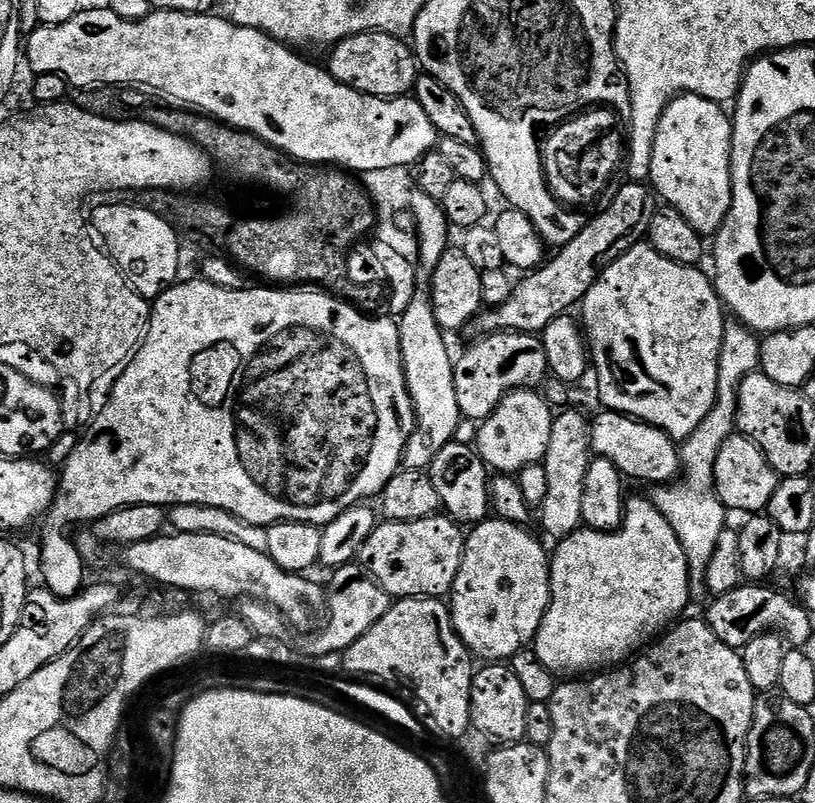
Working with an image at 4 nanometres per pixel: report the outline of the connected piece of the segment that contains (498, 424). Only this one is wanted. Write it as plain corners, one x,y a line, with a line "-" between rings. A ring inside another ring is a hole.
518,388
507,393
496,409
479,425
480,433
474,439
474,447
493,473
519,474
526,466
543,461
546,446
550,446
554,411
540,394
530,388

